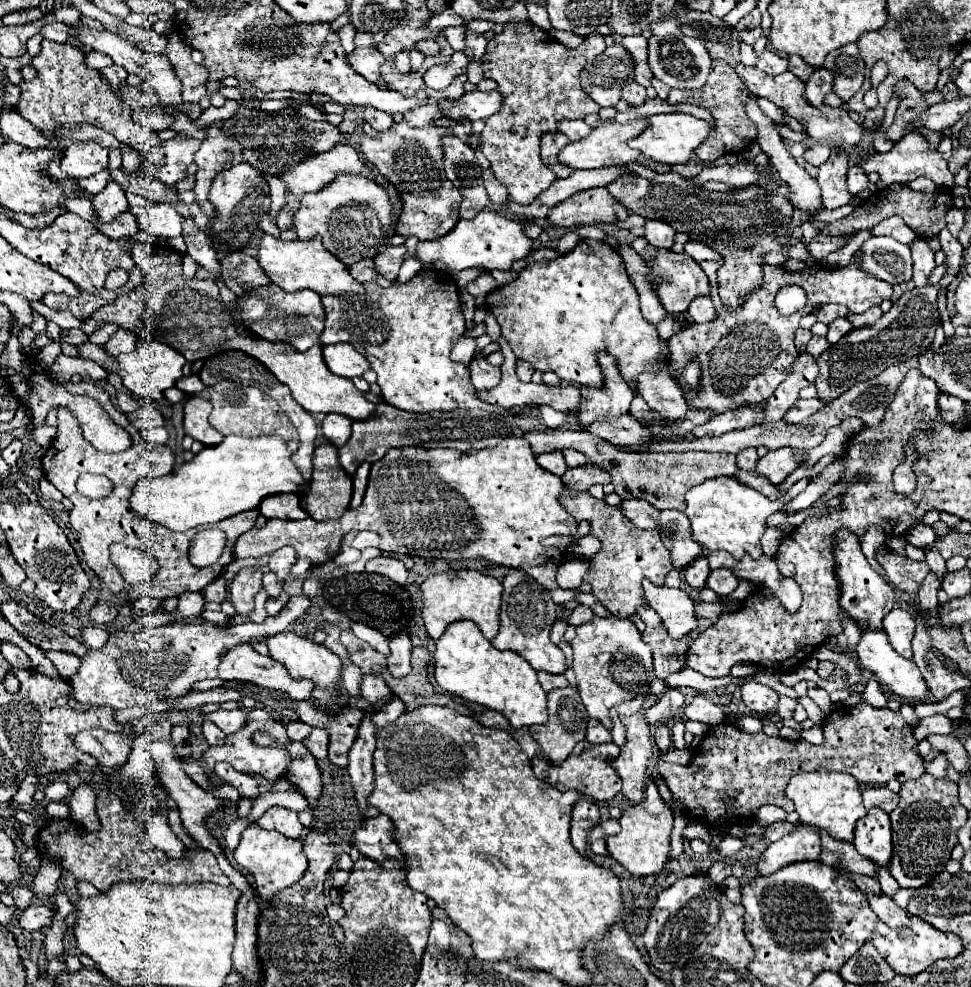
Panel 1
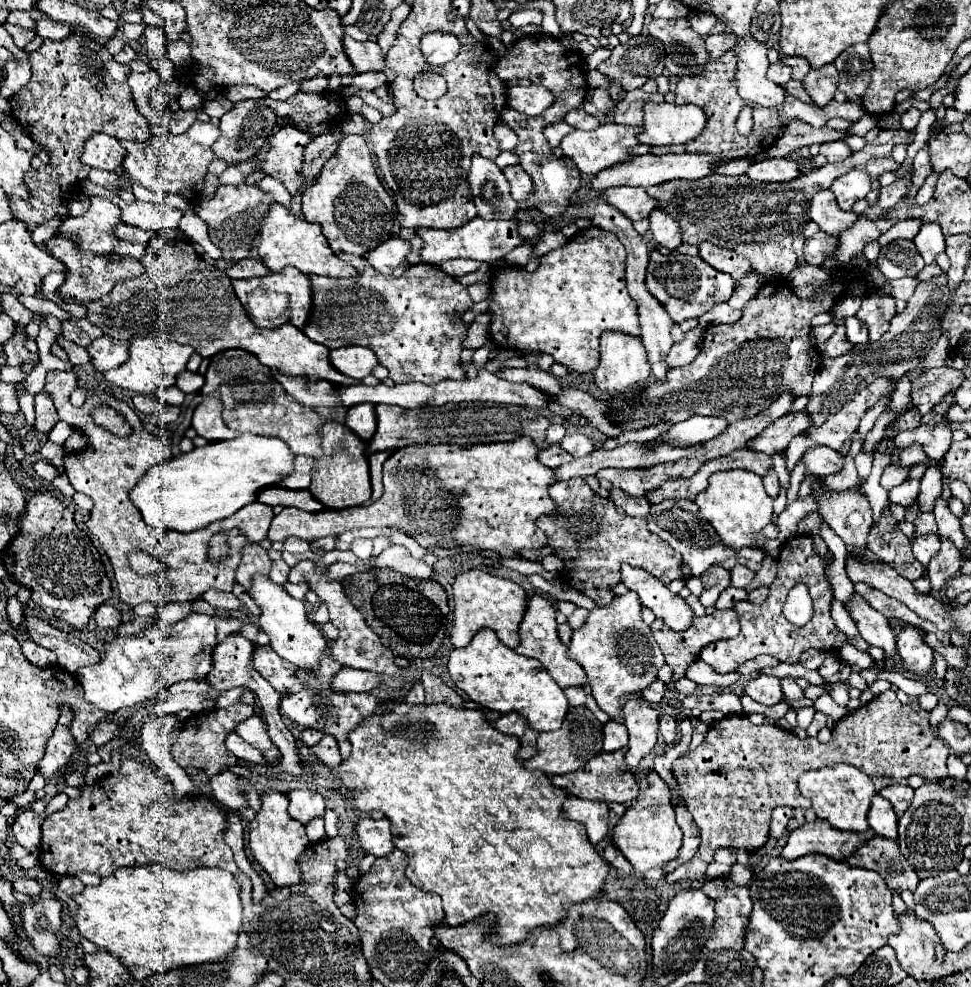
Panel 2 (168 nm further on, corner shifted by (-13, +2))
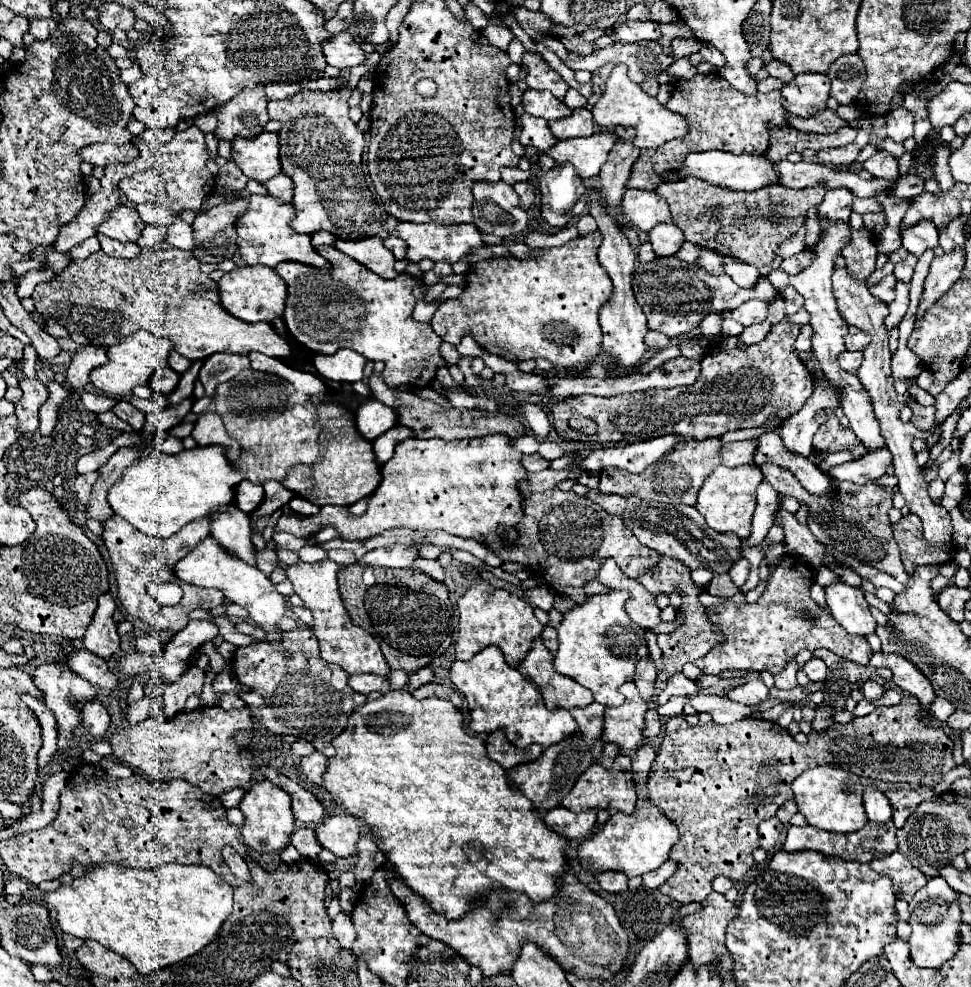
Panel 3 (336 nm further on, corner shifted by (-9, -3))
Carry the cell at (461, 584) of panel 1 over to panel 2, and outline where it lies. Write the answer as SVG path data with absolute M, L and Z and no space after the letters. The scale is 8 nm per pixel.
M473 569L457 575L453 583L453 601L455 601L455 625L451 633L451 643L455 647L467 647L473 635L481 629L493 629L497 637L511 649L519 645L519 625L527 609L527 593L517 583Z

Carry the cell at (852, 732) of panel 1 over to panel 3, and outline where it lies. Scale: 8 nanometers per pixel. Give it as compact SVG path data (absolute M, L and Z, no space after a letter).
M905 694L905 696L901 698L901 702L895 704L895 706L877 706L877 710L873 710L871 714L867 714L867 716L863 716L863 718L853 718L853 720L847 722L847 724L833 724L829 730L825 730L825 732L821 732L821 734L819 734L819 732L811 732L807 744L795 742L793 736L791 736L787 730L779 728L775 722L761 720L761 718L743 718L743 720L737 720L737 722L727 724L727 726L719 726L719 724L711 724L711 726L709 726L709 724L689 726L683 716L673 716L673 718L669 718L667 724L665 724L665 738L663 738L663 742L659 744L657 758L655 758L653 766L651 766L649 782L647 782L647 788L649 788L647 798L653 800L653 802L663 810L663 814L679 828L679 842L677 842L675 848L671 850L671 858L673 858L675 862L679 862L679 868L677 868L677 872L675 872L667 882L663 882L663 884L659 886L659 890L661 890L663 894L671 896L671 898L677 900L677 902L687 904L687 902L703 902L705 896L709 896L709 894L713 892L711 882L713 882L717 876L725 876L725 878L731 878L731 880L741 880L743 874L755 864L755 860L753 860L753 850L759 848L759 834L757 834L759 822L765 820L765 818L775 816L775 812L777 812L785 802L793 800L791 782L793 782L801 772L805 772L807 768L821 766L821 764L831 764L831 766L837 766L837 768L843 768L843 770L849 768L849 770L857 772L859 776L875 778L875 780L881 780L881 782L887 782L887 784L901 784L901 782L907 782L907 784L925 784L925 786L931 788L933 784L937 784L937 782L941 780L941 776L943 776L945 772L949 772L949 770L955 766L951 754L953 754L953 740L945 734L943 726L941 726L933 716L923 714L921 704L917 704L917 698L915 698L915 696L909 696L909 694Z

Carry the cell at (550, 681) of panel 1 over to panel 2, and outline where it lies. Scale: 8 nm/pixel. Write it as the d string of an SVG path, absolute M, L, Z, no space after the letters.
M569 687L569 689L565 689L565 695L567 695L567 699L569 699L569 703L571 703L571 705L585 707L587 693L583 691L583 687Z

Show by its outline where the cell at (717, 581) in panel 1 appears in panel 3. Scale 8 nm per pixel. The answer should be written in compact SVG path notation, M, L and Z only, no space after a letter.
M741 558L737 564L733 564L733 568L729 570L729 576L731 576L733 584L741 588L749 576L749 562L745 558Z

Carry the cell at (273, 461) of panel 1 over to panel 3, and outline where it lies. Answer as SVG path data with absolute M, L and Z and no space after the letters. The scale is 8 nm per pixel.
M219 444L195 446L173 456L153 450L137 464L123 470L123 478L111 486L107 500L113 512L133 524L137 530L145 532L147 536L169 538L195 518L225 512L229 506L233 506L237 484L247 480L247 458L249 450L241 450L239 458L233 460L229 450Z

